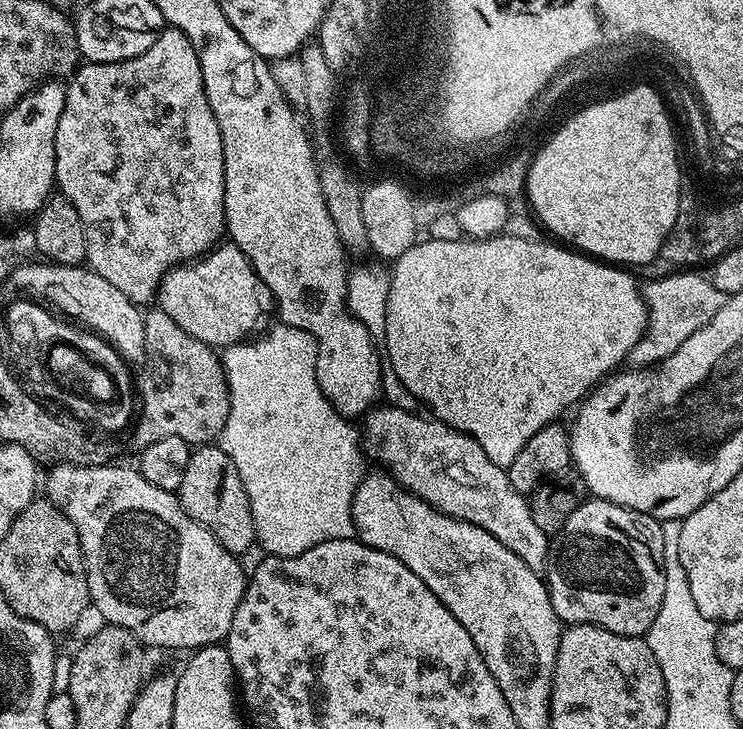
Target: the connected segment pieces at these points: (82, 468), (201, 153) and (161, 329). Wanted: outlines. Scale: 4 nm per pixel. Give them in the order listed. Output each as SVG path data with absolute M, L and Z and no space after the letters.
M119 463L103 464L102 466L86 466L85 464L53 464L47 469L48 492L46 499L62 510L70 522L74 522L74 530L78 530L78 542L82 546L84 565L88 571L88 599L93 609L100 611L101 621L124 627L130 634L137 637L141 644L152 648L188 648L195 650L207 648L210 644L227 641L228 631L234 622L234 614L244 597L246 587L246 568L239 564L237 557L210 534L206 526L202 526L194 518L186 514L181 506L177 493L158 490L158 486L150 486L146 478L135 467L119 468Z
M168 26L158 34L154 46L150 46L146 54L138 54L138 58L105 64L81 63L67 81L64 93L66 106L62 110L62 118L58 118L58 134L54 134L55 187L59 195L74 202L74 210L78 210L78 218L82 218L82 226L86 230L87 267L102 278L106 278L110 286L122 290L122 294L126 294L126 298L133 300L137 306L151 305L157 299L160 283L164 281L165 274L171 268L198 260L213 251L221 243L226 232L222 130L218 126L218 118L214 118L214 110L210 110L210 102L204 93L202 66L198 62L198 54L194 46L190 46L190 38L186 38L186 34Z
M158 306L144 312L144 329L146 346L139 365L140 376L138 372L138 419L132 436L135 447L145 448L150 442L158 442L158 438L182 438L190 446L213 443L230 414L230 394L221 353L186 334L186 330Z

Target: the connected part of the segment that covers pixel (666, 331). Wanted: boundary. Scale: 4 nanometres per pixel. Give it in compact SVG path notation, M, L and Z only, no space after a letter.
M680 270L677 276L664 276L643 285L644 303L648 305L648 329L627 358L632 366L651 366L670 358L694 330L702 330L718 310L722 310L726 293L711 284L707 275L699 276L696 270Z

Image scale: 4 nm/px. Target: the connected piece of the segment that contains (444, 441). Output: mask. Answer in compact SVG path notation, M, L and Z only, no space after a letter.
M373 407L362 420L362 448L367 459L377 460L380 463L377 465L387 470L392 479L415 496L421 496L433 508L482 526L482 530L494 534L506 550L514 550L526 566L543 573L550 555L550 538L538 530L531 503L525 493L510 486L507 471L494 463L476 440L441 420L401 408L380 407Z

